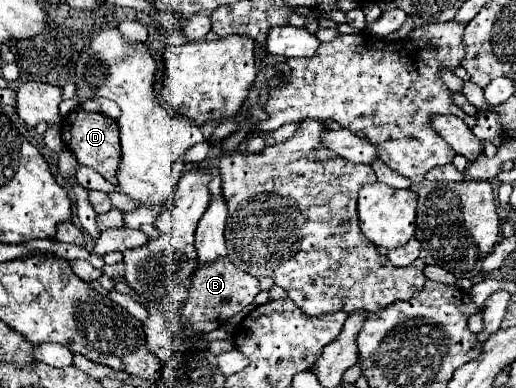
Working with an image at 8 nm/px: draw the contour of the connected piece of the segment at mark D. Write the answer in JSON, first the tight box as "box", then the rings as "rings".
{"box":[61,108,121,184],"rings":[[[75,108],[67,118],[69,120],[63,120],[63,124],[61,124],[61,134],[63,134],[65,146],[75,154],[79,164],[95,168],[105,180],[109,180],[113,184],[113,180],[117,180],[115,176],[117,176],[117,168],[121,164],[121,142],[119,142],[117,124],[109,116],[93,114],[83,108]]]}

